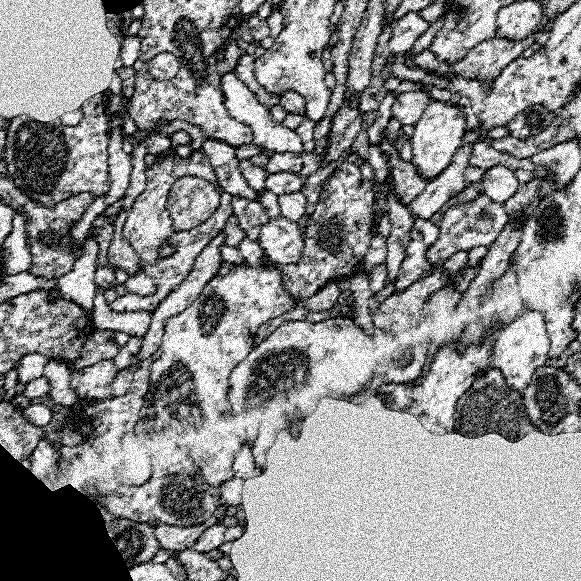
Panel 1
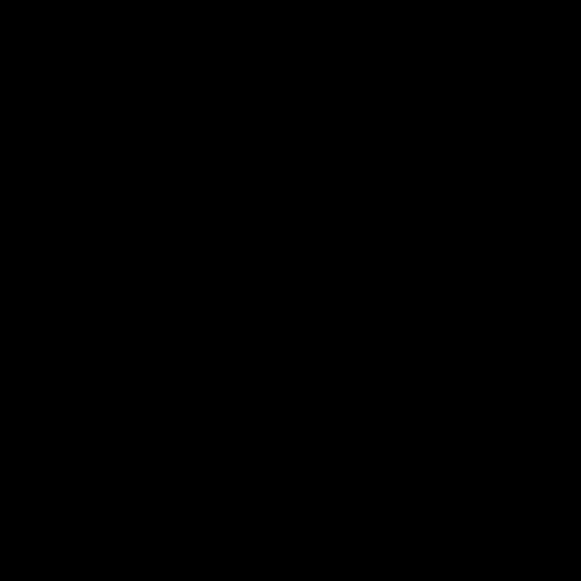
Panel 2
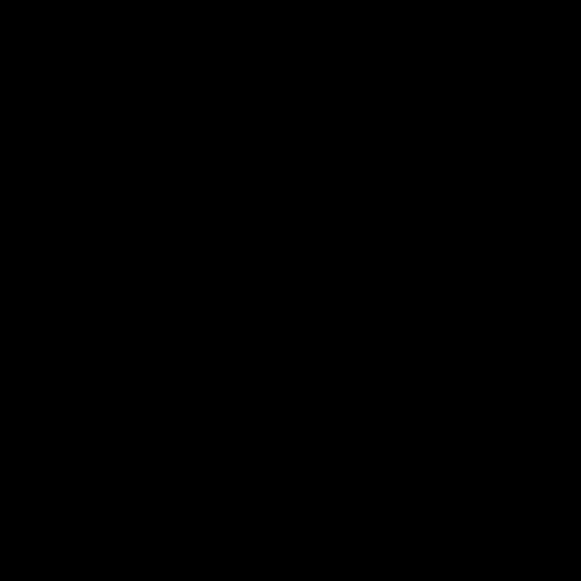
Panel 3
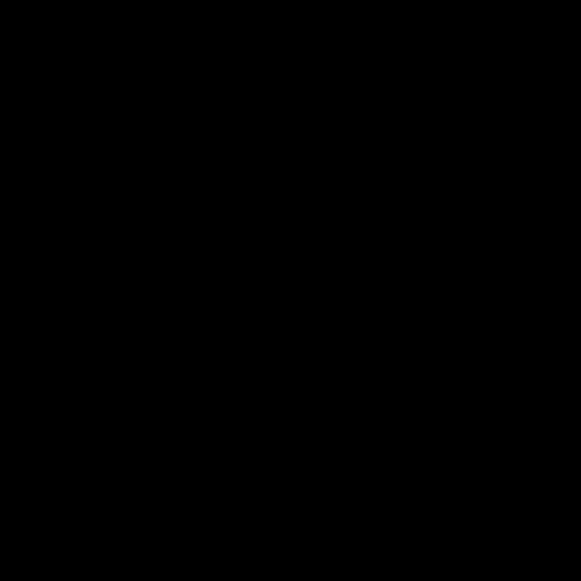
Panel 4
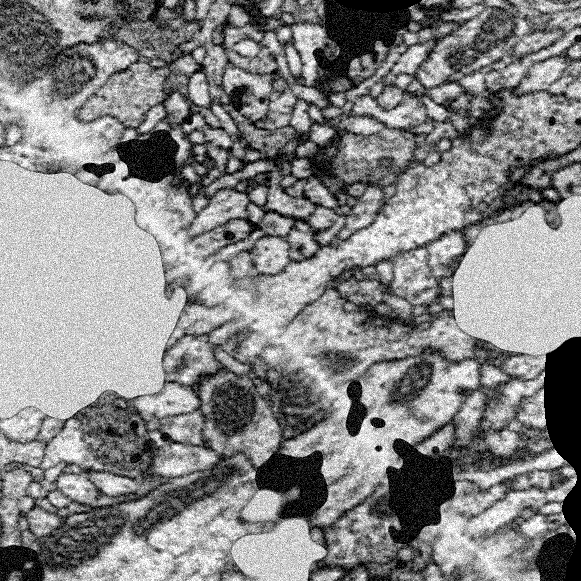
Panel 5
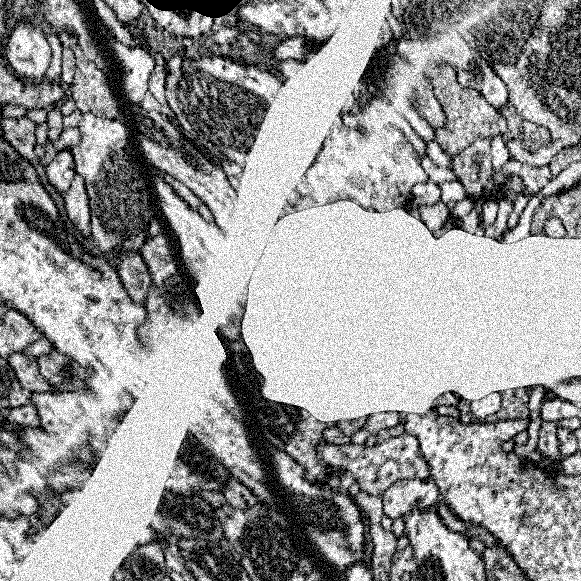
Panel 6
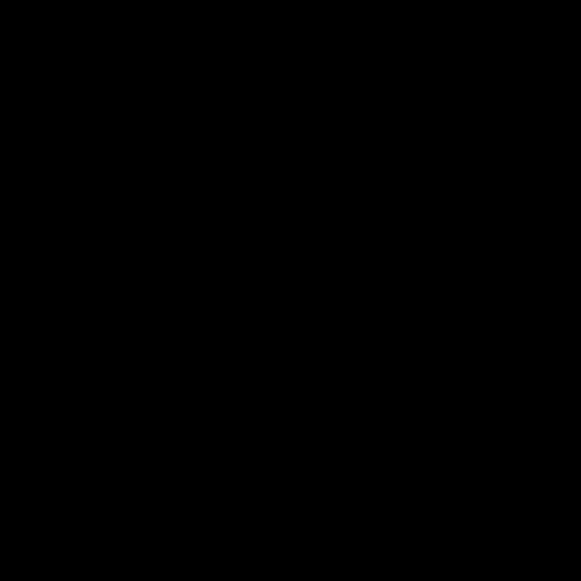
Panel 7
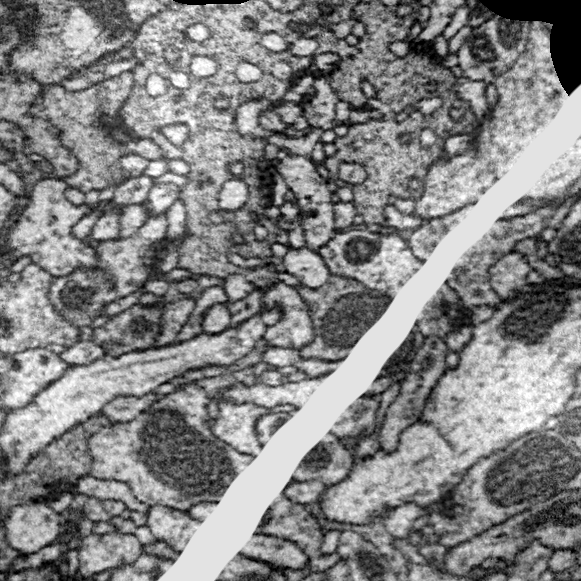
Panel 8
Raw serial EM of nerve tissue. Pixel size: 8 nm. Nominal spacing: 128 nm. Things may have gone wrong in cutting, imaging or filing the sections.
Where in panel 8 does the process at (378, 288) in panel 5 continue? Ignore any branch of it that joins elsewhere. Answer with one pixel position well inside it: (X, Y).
(349, 320)

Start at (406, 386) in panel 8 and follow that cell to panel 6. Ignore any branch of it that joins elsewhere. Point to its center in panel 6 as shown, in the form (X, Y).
(379, 466)

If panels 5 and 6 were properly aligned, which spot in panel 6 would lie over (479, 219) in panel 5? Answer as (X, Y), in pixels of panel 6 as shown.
(446, 508)

